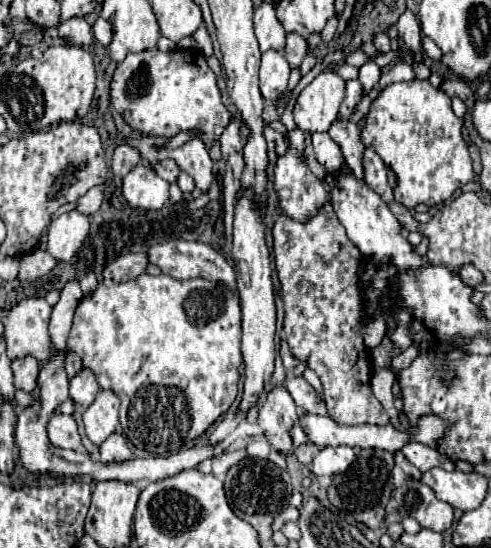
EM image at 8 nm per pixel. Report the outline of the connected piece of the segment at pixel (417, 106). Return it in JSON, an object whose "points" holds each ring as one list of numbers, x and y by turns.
{"points":[[414,78,410,82,394,82,380,90,370,104,360,138,364,146,372,148,384,160,384,164,396,174,394,198,406,208,414,208,416,204,442,204,454,194,456,188,462,188,466,182,474,178,470,152,462,138,462,118,458,118,452,112,450,96,442,88,432,86,428,80]]}

